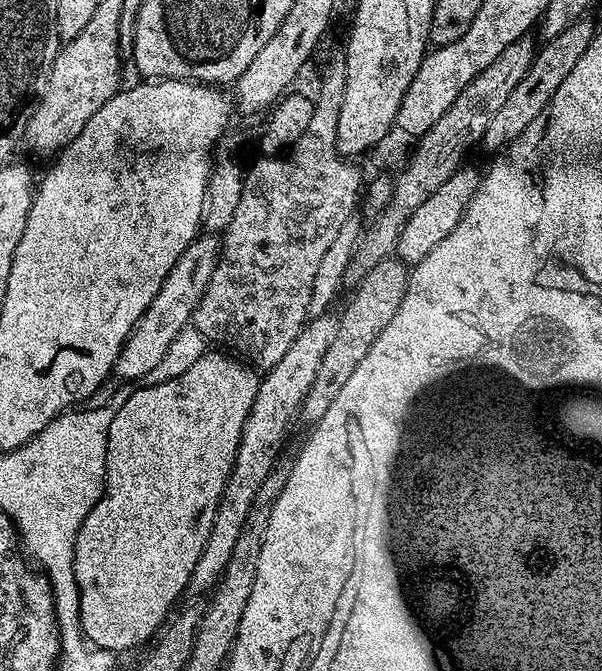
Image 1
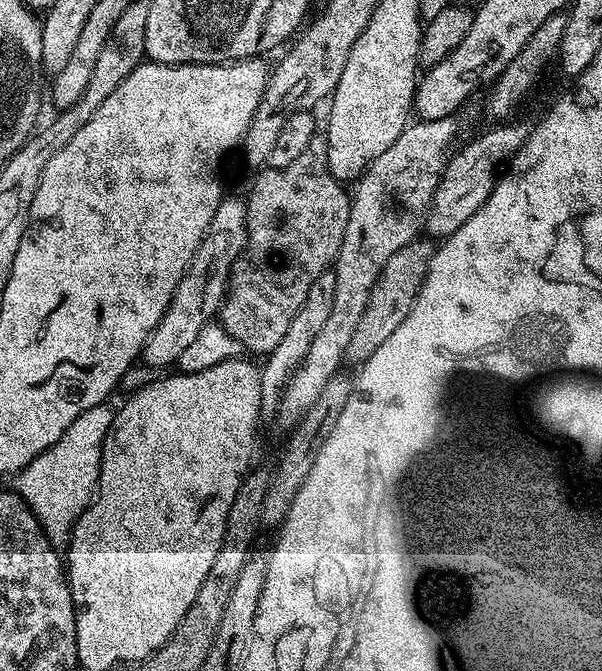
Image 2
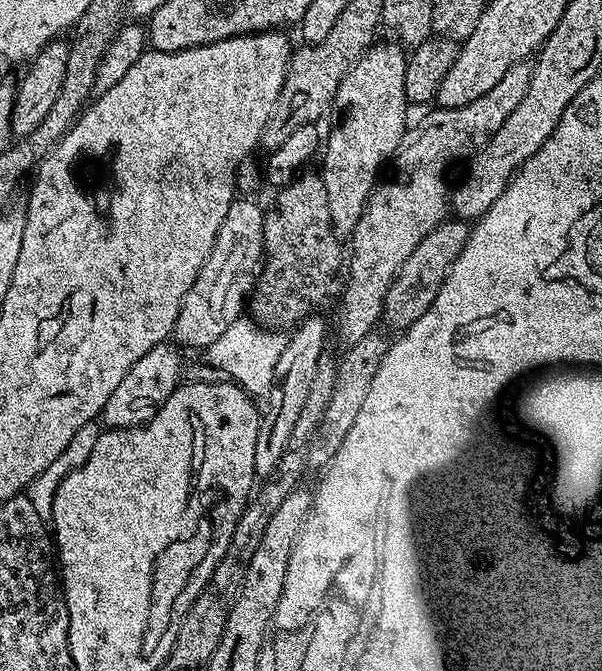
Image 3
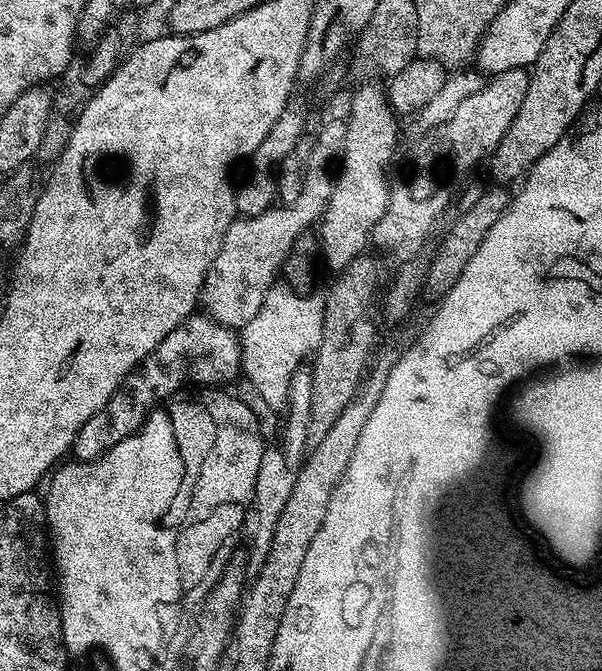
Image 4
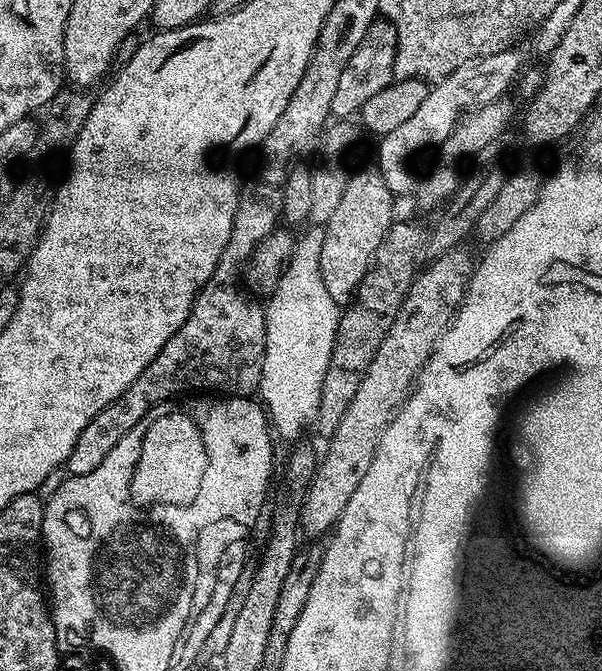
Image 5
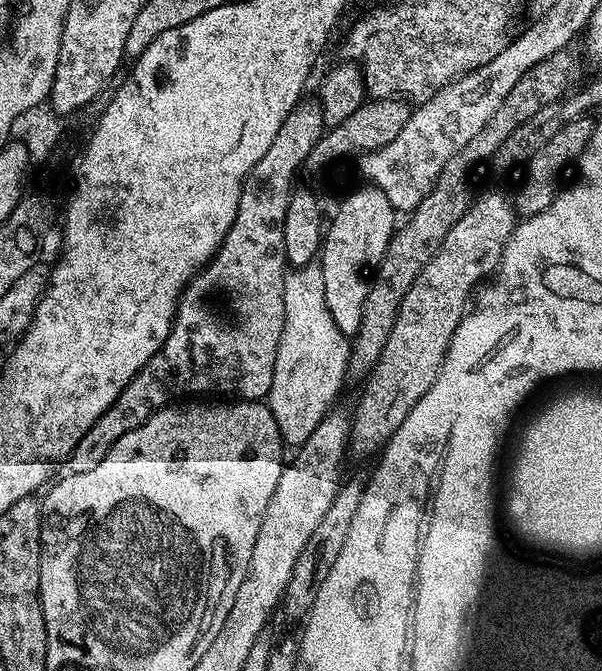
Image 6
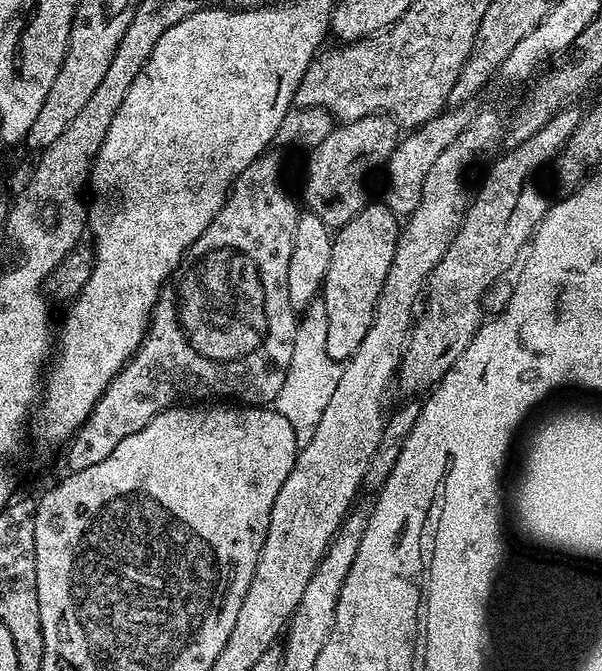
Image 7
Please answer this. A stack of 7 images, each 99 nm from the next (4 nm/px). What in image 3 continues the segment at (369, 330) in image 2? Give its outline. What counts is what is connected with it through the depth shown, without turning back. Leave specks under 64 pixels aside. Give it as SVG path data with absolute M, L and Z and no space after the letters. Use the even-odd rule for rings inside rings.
M445 218L438 226L434 226L434 230L430 230L430 234L426 234L426 238L422 238L422 242L418 242L418 246L414 246L414 254L402 262L384 299L382 320L385 325L388 323L396 330L403 330L409 328L419 316L426 314L426 310L430 310L434 298L438 298L438 290L442 290L442 282L448 277L448 271L466 246L469 231L469 225L465 221Z

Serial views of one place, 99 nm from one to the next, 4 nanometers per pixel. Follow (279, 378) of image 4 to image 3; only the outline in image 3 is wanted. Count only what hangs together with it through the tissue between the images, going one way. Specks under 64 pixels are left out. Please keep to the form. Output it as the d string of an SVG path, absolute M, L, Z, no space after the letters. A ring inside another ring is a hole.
M241 318L230 322L210 346L203 349L202 356L208 359L212 368L225 372L225 377L239 384L253 398L267 397L274 382L274 366L278 366L278 357L284 349L285 333L271 332L271 327L252 318Z

